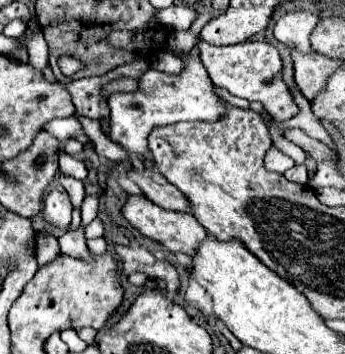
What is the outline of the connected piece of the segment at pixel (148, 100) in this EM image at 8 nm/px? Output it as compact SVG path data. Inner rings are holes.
M191 49L189 59L183 61L185 69L177 77L169 77L155 69L149 69L141 75L139 89L133 93L113 93L109 97L111 109L111 131L109 137L133 151L141 161L151 159L147 149L147 135L157 125L171 125L179 121L217 121L223 117L225 107L219 103L219 95L215 95L211 87L211 79L201 65L197 51Z

